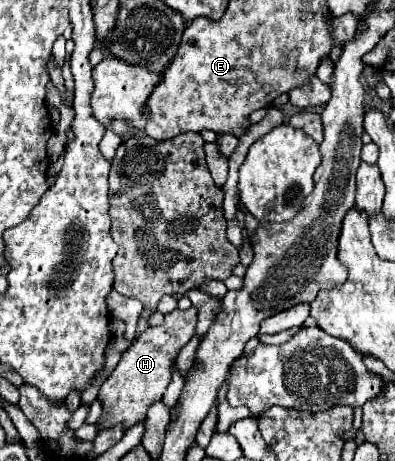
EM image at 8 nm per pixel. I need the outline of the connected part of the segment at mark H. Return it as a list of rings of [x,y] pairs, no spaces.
[[[192,306],[190,310],[174,310],[164,316],[164,324],[156,328],[146,328],[134,344],[122,354],[118,366],[114,372],[104,380],[108,386],[100,386],[98,400],[102,404],[102,416],[96,422],[98,432],[108,430],[112,426],[124,426],[128,430],[130,426],[142,422],[146,418],[146,410],[158,402],[170,384],[170,368],[172,360],[178,356],[180,348],[194,336],[196,332],[196,318],[198,318],[198,308]]]

